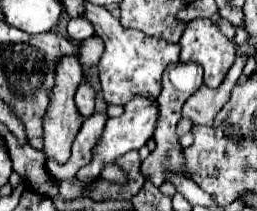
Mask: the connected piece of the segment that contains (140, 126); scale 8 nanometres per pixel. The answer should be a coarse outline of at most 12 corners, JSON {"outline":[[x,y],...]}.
{"outline":[[133,98],[107,120],[91,164],[77,178],[99,178],[105,164],[139,150],[155,134],[159,106]]}

